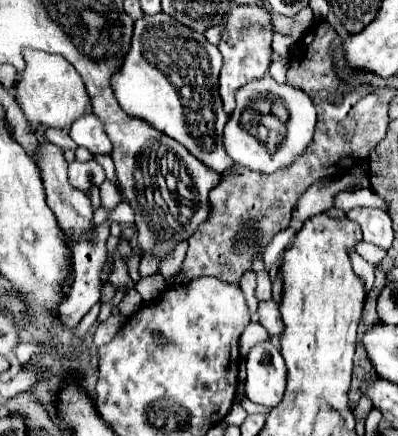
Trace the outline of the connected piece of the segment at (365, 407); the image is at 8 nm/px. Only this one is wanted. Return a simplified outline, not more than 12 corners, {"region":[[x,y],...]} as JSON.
{"region":[[362,397],[352,410],[355,418],[366,420],[372,409],[367,397]]}

